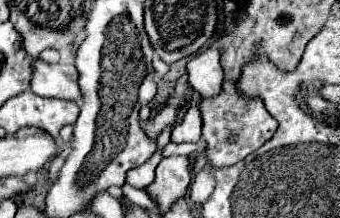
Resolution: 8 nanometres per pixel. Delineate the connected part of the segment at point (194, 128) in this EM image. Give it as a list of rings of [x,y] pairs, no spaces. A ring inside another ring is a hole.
[[[192,105],[180,125],[174,127],[172,131],[172,141],[174,143],[196,143],[200,141],[200,127],[202,127],[202,115],[200,115],[200,105]]]

